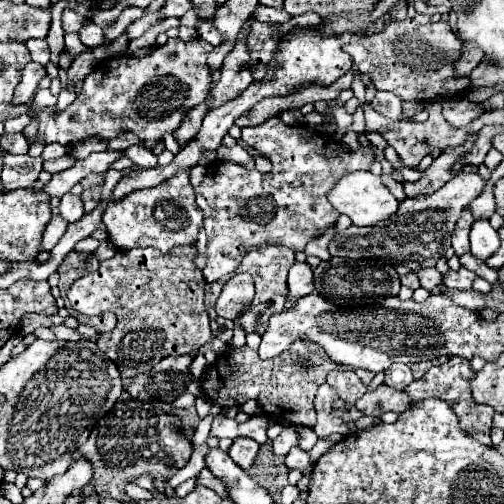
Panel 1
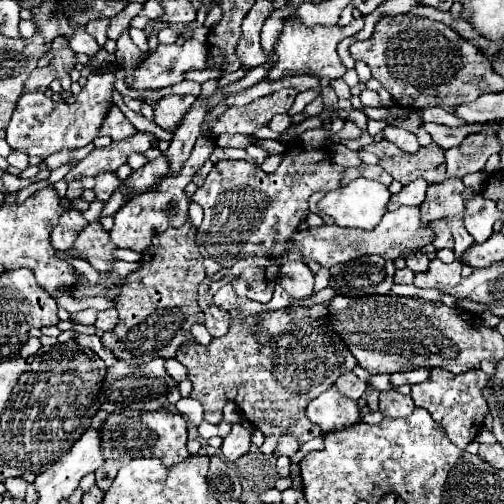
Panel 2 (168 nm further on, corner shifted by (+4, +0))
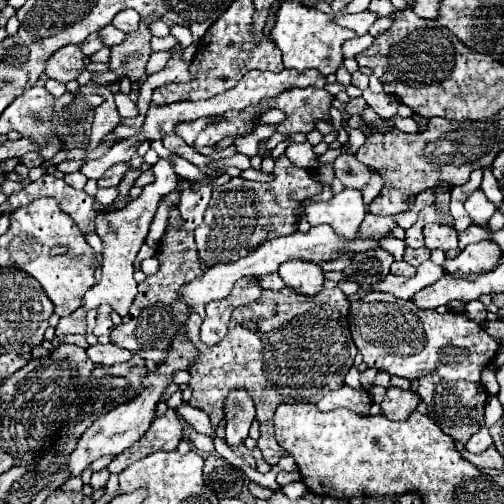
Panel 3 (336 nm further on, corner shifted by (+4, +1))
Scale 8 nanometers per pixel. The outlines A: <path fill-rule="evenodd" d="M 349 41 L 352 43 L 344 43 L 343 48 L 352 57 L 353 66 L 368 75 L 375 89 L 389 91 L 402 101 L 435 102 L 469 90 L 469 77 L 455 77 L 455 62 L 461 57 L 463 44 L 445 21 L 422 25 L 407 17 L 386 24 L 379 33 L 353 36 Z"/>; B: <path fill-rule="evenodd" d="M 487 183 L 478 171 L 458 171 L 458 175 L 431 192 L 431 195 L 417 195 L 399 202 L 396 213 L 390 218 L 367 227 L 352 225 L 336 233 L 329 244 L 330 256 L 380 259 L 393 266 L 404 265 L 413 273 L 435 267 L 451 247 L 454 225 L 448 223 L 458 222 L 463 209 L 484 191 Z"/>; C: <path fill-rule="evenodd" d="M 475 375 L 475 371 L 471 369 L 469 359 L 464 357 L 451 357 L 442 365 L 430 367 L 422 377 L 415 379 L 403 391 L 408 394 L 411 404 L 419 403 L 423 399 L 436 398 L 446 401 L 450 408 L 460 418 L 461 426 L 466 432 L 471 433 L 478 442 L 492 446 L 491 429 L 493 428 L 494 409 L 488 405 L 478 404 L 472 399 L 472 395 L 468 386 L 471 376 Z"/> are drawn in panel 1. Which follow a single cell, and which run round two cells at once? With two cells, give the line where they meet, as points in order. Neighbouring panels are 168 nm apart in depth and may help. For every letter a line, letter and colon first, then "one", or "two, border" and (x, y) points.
A: one
B: one
C: one

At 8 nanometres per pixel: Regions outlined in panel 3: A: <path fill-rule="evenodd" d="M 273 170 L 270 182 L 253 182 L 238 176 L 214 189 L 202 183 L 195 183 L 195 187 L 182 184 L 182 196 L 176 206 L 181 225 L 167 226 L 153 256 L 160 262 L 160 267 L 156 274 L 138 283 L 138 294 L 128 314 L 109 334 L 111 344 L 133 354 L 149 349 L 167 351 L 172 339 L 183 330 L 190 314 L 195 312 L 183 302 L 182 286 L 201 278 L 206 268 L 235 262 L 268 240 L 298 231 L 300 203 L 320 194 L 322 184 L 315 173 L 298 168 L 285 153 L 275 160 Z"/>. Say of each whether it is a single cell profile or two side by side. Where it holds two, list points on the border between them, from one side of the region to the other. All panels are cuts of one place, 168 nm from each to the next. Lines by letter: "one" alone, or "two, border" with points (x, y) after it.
A: two, border (212, 188), (202, 221), (194, 230), (197, 256), (206, 267)

